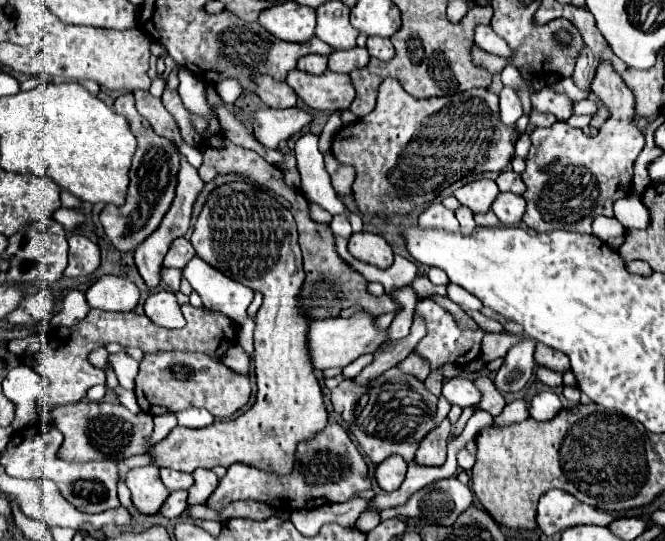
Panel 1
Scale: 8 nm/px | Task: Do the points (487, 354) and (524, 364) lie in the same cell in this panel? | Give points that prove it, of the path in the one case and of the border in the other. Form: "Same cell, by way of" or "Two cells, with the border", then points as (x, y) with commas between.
Two cells, with the border (504, 358), (506, 356), (506, 353), (510, 350), (510, 347), (522, 341), (523, 338)

